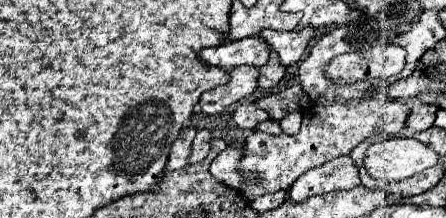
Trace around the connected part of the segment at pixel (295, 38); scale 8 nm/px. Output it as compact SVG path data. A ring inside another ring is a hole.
M305 27L301 31L265 29L265 31L261 31L261 37L271 45L273 51L279 53L281 65L289 67L303 57L309 41L315 37L315 29L313 27Z

